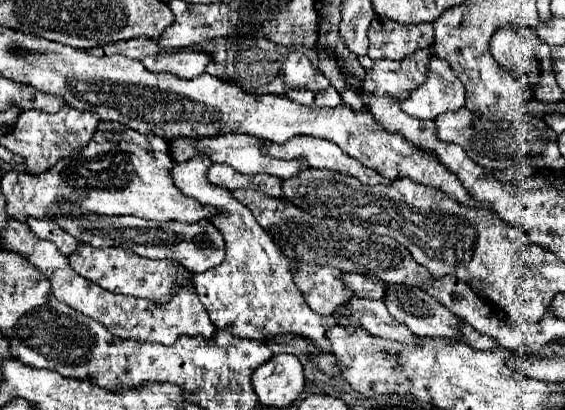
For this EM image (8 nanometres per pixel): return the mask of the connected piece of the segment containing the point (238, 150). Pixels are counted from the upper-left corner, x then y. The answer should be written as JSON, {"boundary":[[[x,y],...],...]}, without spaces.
{"boundary":[[[221,134],[221,136],[211,136],[211,138],[199,138],[199,140],[189,140],[189,138],[173,138],[171,140],[171,158],[175,162],[183,162],[193,158],[193,154],[197,152],[205,152],[209,154],[209,158],[213,158],[213,162],[219,164],[229,164],[235,170],[243,172],[243,174],[259,174],[259,172],[267,172],[273,174],[281,180],[297,176],[297,172],[307,170],[309,164],[307,160],[301,158],[293,158],[293,160],[285,160],[285,158],[275,158],[265,150],[265,140],[257,138],[257,136],[247,136],[247,134]]]}

